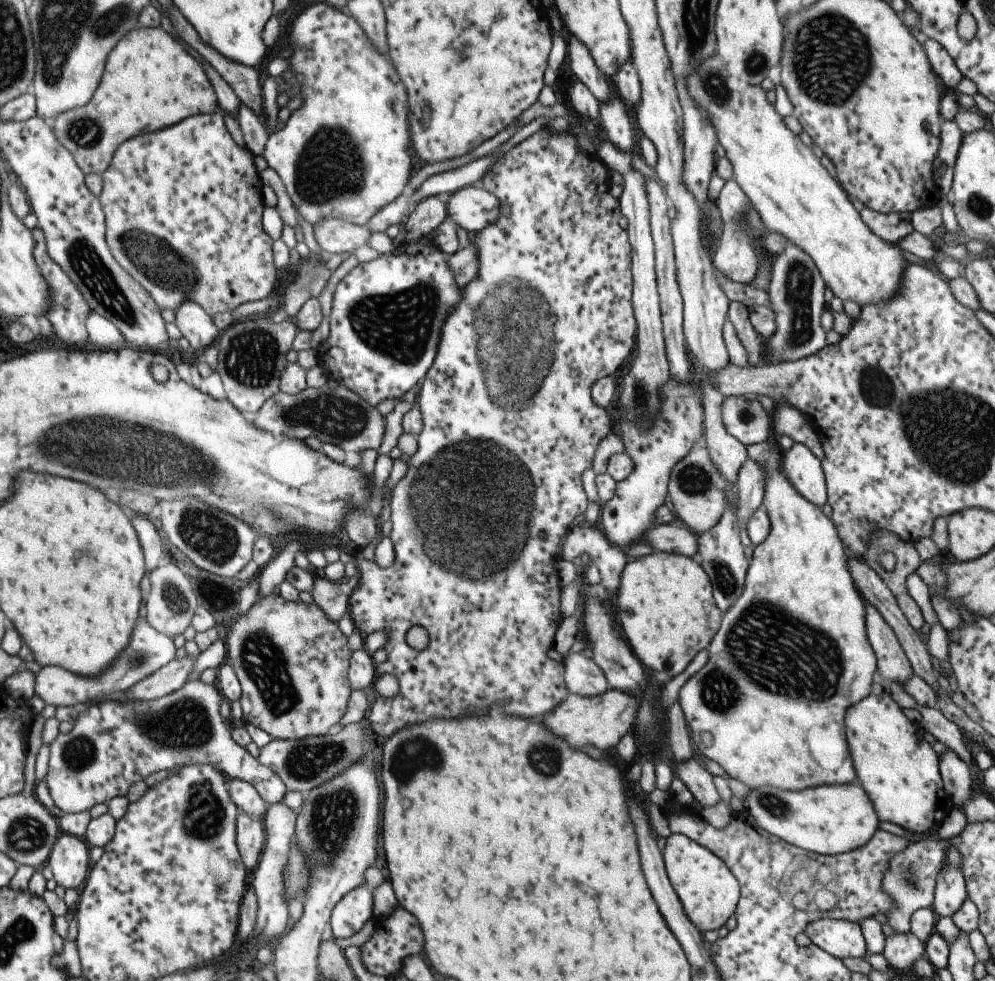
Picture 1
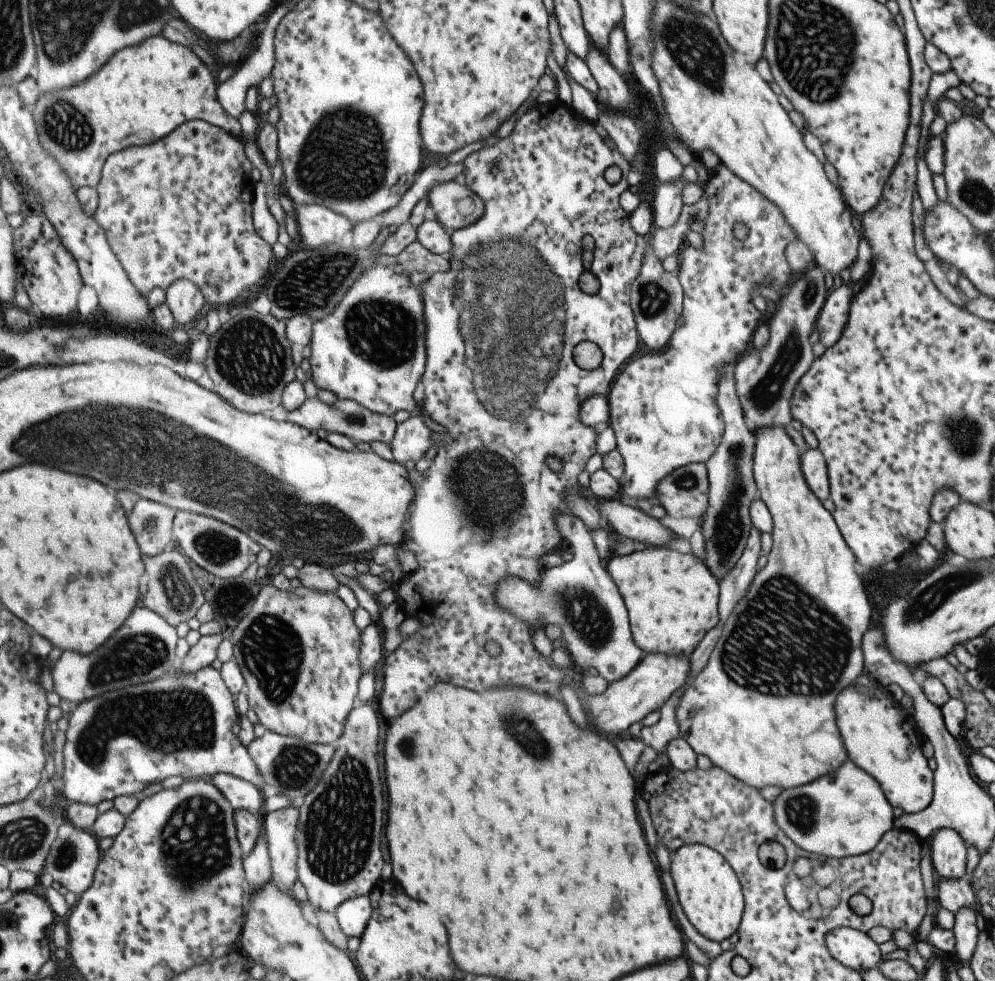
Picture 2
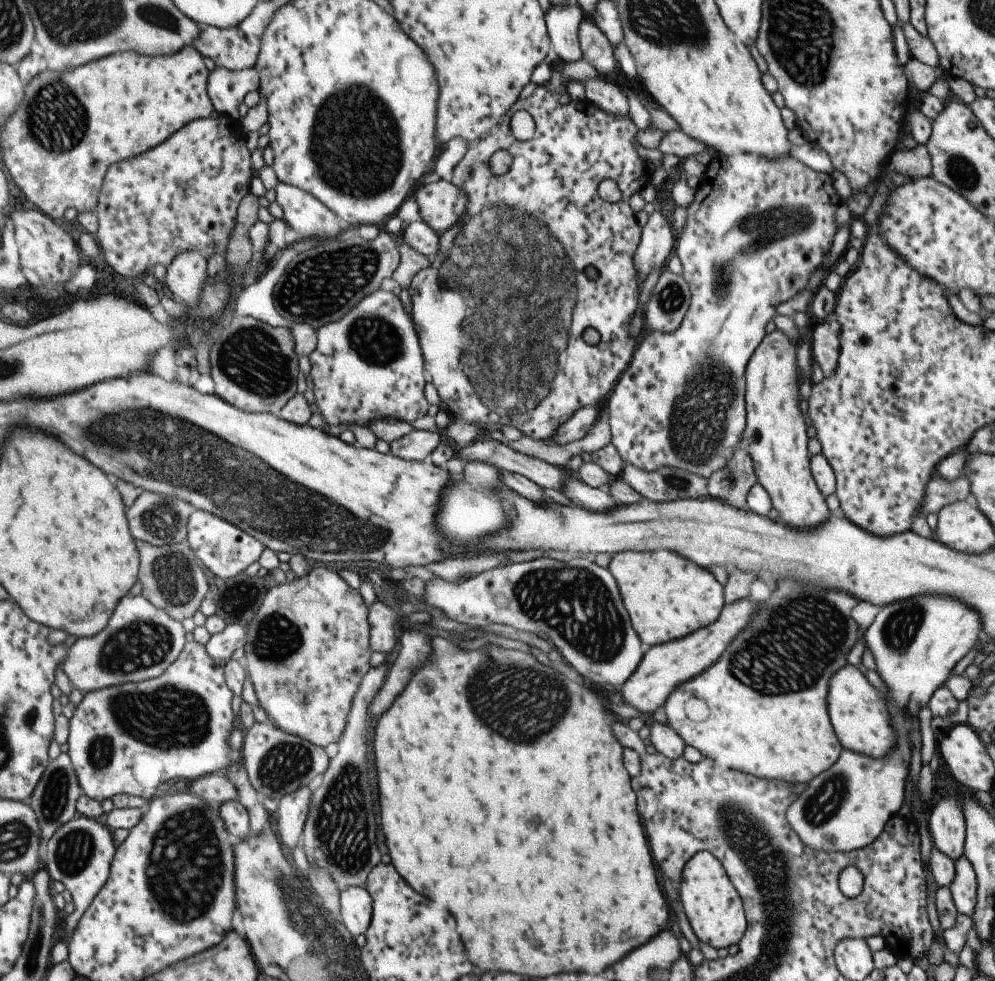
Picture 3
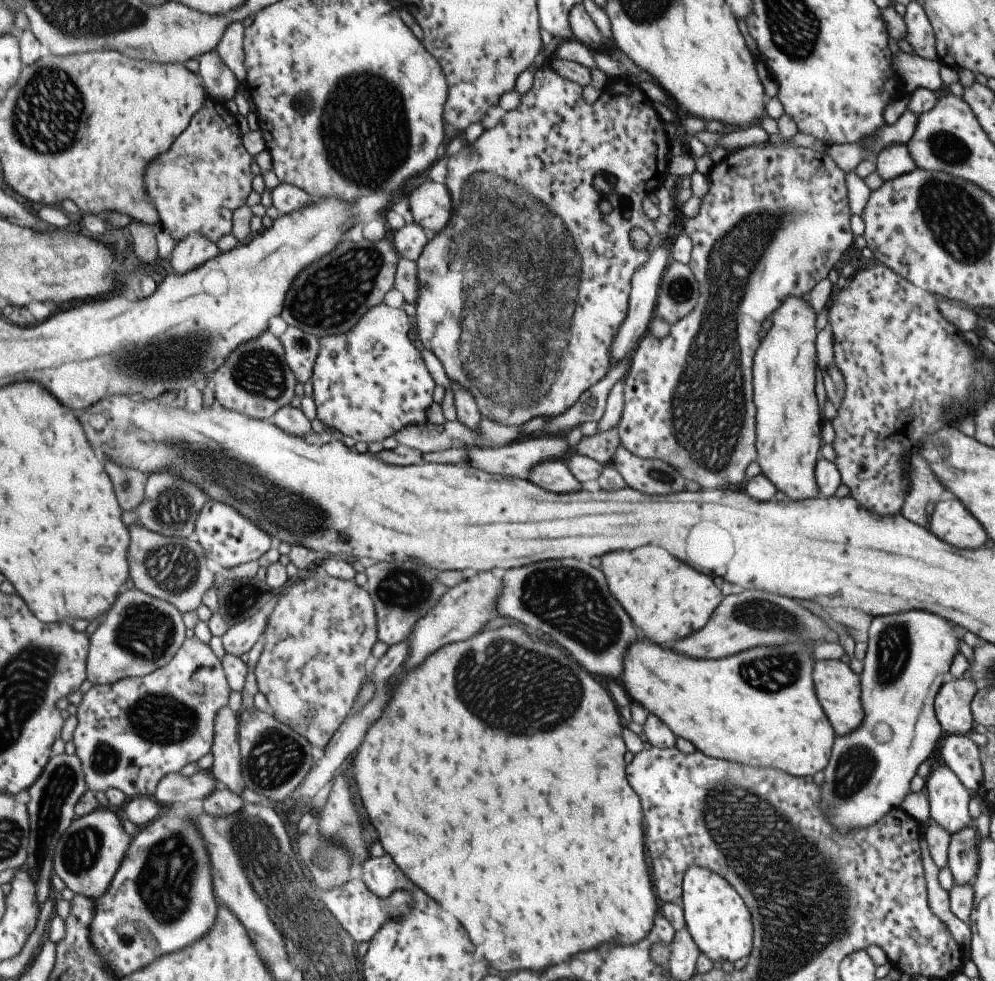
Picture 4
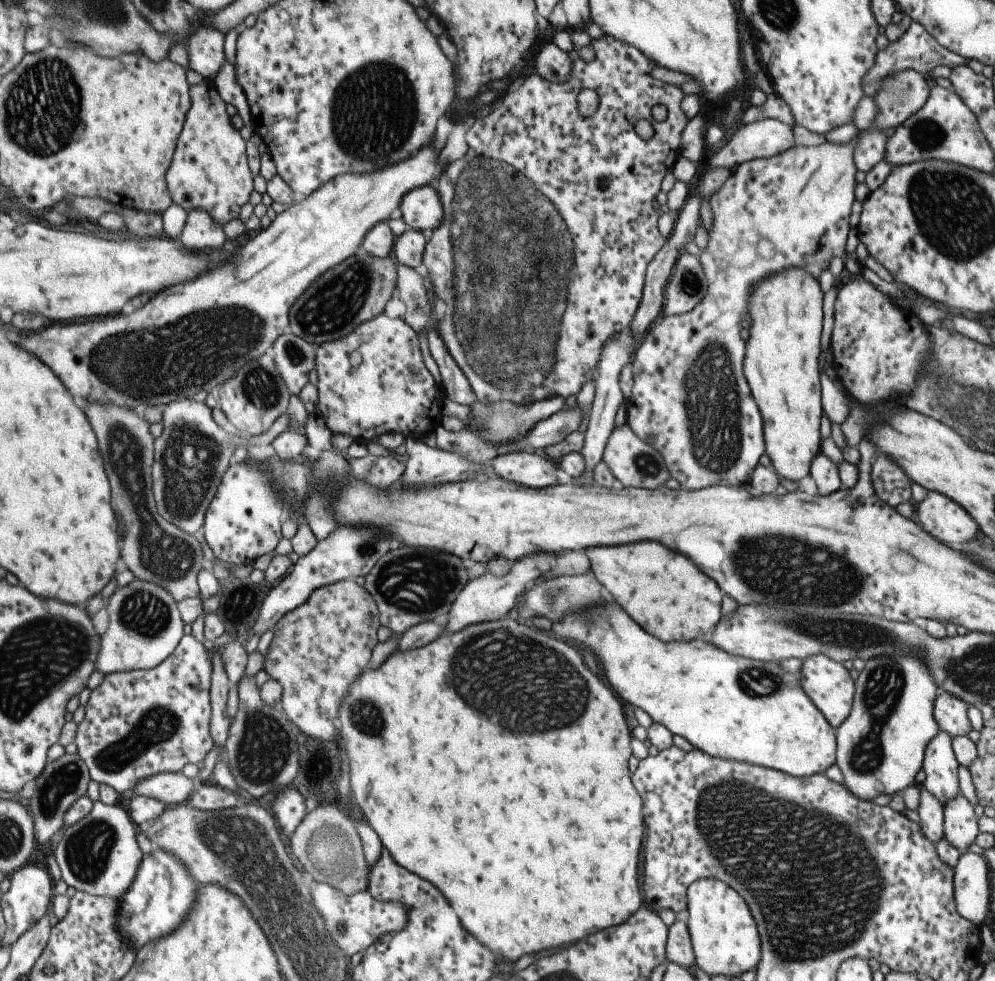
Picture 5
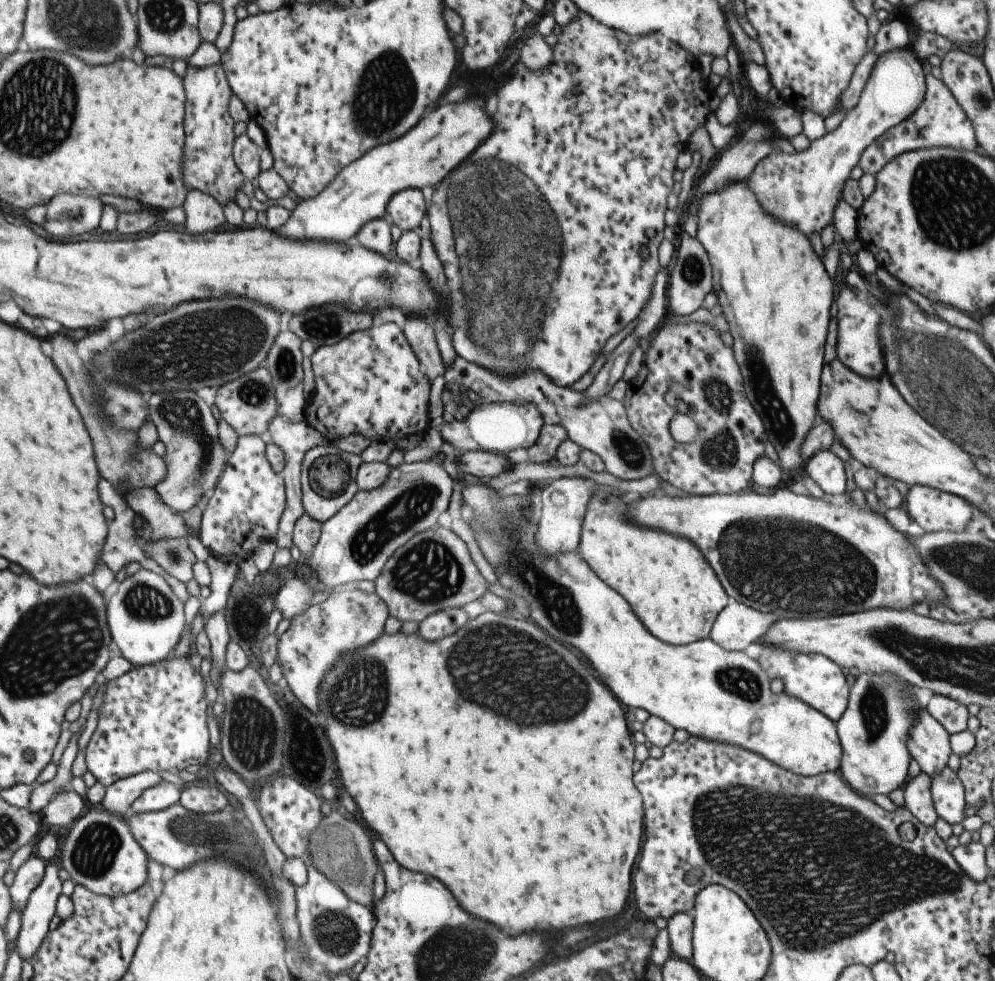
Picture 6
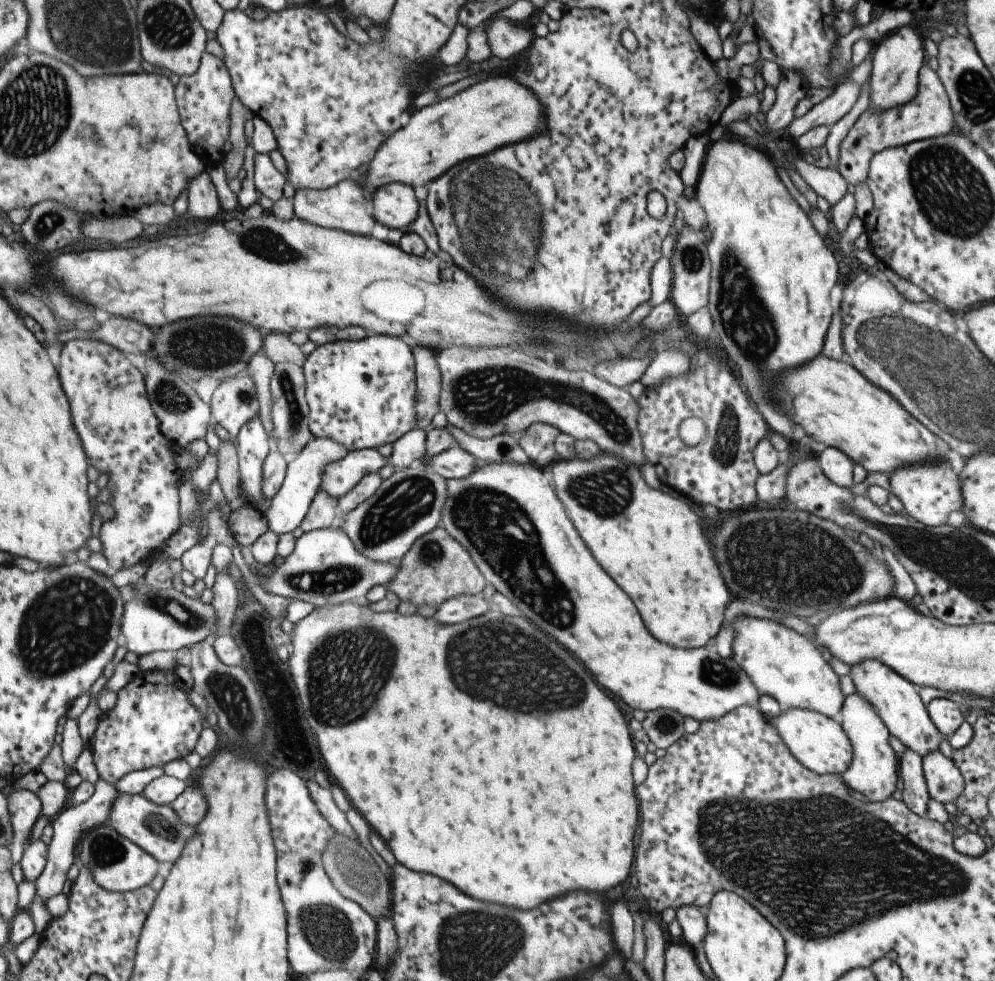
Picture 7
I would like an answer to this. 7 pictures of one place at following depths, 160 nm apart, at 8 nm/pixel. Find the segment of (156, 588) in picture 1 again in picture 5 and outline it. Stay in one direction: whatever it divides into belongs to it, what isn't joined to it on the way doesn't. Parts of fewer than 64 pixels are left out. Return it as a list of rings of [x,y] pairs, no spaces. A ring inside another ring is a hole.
[[[87,402],[85,404],[85,416],[91,424],[93,434],[97,436],[97,448],[103,458],[103,468],[109,480],[111,490],[111,508],[125,525],[125,536],[119,542],[120,557],[127,570],[133,573],[135,579],[152,582],[162,586],[178,603],[185,597],[197,597],[198,586],[196,576],[199,570],[207,563],[198,542],[193,535],[179,530],[170,522],[163,520],[156,511],[151,485],[151,465],[154,459],[154,438],[147,430],[147,422],[143,422],[135,415],[133,409],[124,406],[99,404],[99,402]]]

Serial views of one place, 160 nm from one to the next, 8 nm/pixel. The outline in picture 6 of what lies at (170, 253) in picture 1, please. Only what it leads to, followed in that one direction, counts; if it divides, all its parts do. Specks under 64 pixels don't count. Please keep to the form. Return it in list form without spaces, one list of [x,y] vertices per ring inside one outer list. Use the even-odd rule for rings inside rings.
[[[187,64],[180,79],[184,92],[183,184],[186,190],[207,193],[223,206],[227,201],[234,200],[244,180],[232,157],[232,144],[236,136],[233,135],[232,129],[234,122],[227,113],[227,102],[232,92],[219,64],[201,68]]]

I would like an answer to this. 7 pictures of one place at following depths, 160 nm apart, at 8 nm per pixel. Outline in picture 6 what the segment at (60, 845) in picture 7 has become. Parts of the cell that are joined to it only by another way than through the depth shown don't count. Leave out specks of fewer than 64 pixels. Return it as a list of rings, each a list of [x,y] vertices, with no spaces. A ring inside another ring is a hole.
[[[143,771],[112,782],[105,787],[100,805],[108,813],[123,816],[130,804],[142,793],[142,790],[155,786],[162,781],[153,771]],[[51,862],[44,866],[39,884],[23,907],[18,935],[13,941],[13,948],[18,950],[22,960],[30,960],[55,922],[55,900],[61,894],[62,883],[57,871],[57,866]]]

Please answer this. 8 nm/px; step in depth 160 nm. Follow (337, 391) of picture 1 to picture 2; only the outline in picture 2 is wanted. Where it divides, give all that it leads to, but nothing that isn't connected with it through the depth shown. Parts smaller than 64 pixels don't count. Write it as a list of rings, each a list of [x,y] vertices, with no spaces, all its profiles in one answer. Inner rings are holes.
[[[317,396],[315,398],[305,398],[305,402],[295,408],[293,412],[287,412],[283,410],[282,418],[279,422],[289,422],[289,424],[297,424],[301,428],[307,428],[307,430],[316,431],[323,429],[327,433],[337,433],[348,437],[354,444],[365,443],[369,444],[374,441],[389,445],[395,431],[395,420],[392,416],[385,414],[376,414],[363,408],[361,404],[348,400],[347,398],[336,398],[332,405],[326,405],[320,401]]]

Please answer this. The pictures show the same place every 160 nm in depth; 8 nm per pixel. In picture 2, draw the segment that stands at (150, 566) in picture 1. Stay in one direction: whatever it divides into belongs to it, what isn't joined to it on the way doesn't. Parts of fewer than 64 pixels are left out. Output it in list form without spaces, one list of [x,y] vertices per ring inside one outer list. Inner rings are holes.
[[[140,498],[130,505],[127,522],[139,550],[147,556],[163,552],[165,544],[171,541],[171,526],[175,509]]]

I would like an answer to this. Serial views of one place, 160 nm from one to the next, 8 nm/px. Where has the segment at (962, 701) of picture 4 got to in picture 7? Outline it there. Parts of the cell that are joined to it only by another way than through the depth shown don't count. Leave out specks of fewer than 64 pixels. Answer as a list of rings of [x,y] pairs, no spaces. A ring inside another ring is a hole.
[[[947,698],[931,699],[926,705],[926,711],[933,726],[947,737],[951,736],[963,722],[963,710],[959,704]]]

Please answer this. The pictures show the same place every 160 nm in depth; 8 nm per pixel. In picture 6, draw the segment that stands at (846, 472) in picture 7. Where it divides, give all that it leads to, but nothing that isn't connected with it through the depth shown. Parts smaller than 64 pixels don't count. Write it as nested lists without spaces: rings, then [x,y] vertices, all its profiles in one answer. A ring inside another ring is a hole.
[[[824,450],[810,456],[803,465],[805,472],[825,495],[839,499],[847,486],[843,463],[834,453]]]

